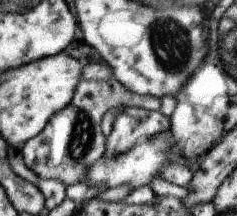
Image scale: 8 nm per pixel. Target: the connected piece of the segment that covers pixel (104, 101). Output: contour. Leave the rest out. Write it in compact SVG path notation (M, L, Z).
M113 76L105 81L81 80L73 91L71 103L57 111L45 129L24 143L19 152L25 160L25 165L41 179L54 179L68 187L81 182L81 177L87 175L85 171L93 167L103 154L106 153L106 137L101 133L103 115L111 107L131 106L149 111L158 111L161 99L152 95L139 95L129 91Z

